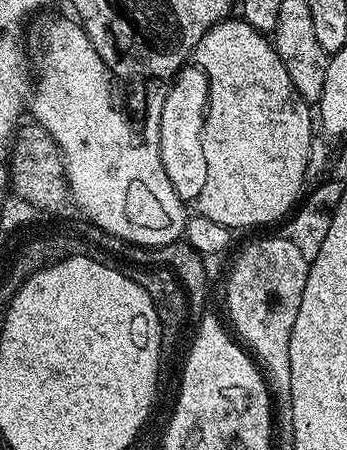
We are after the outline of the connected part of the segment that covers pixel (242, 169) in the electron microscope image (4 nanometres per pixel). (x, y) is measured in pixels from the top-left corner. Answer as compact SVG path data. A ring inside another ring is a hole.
M226 17L215 24L197 42L191 59L210 75L213 83L213 111L209 111L209 127L205 127L209 187L205 187L199 214L230 229L261 227L276 219L284 220L294 210L293 202L302 198L301 187L306 186L309 147L315 142L315 115L310 104L291 85L291 77L287 77L287 69L283 69L272 42L240 17Z

